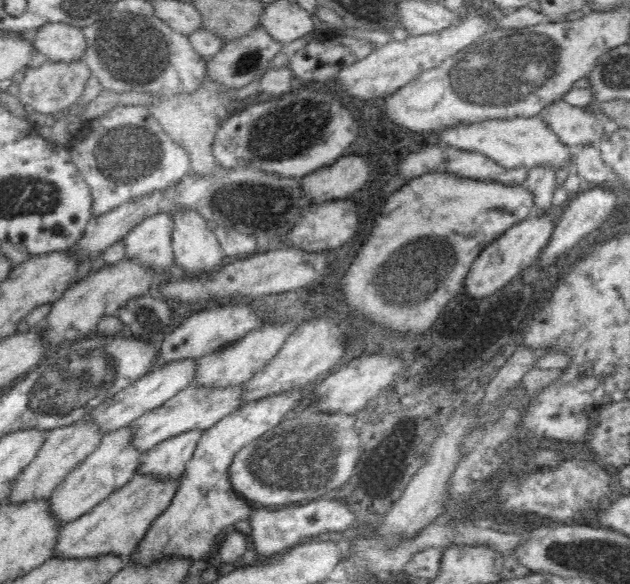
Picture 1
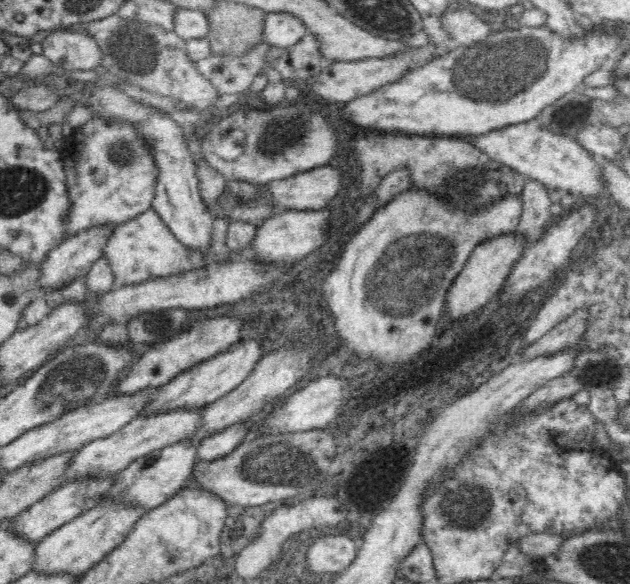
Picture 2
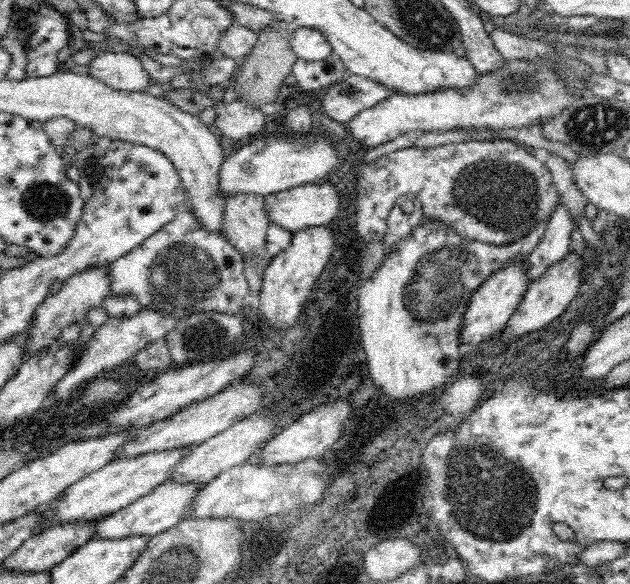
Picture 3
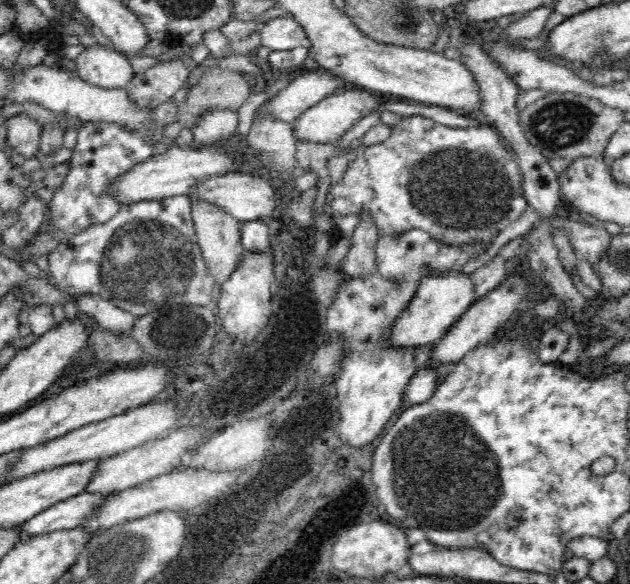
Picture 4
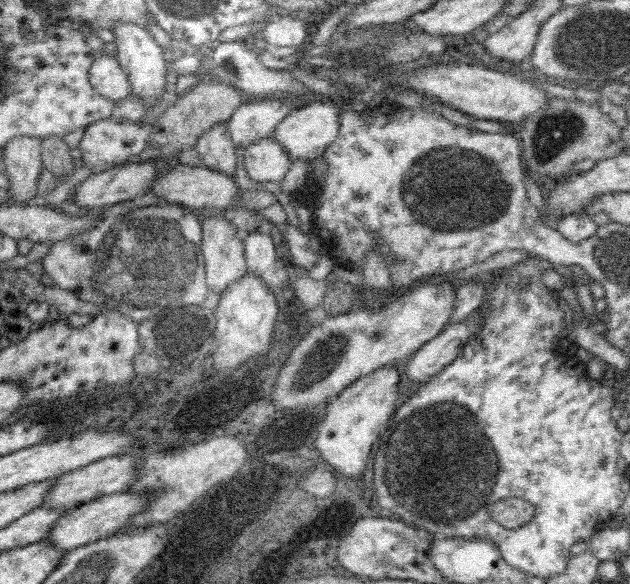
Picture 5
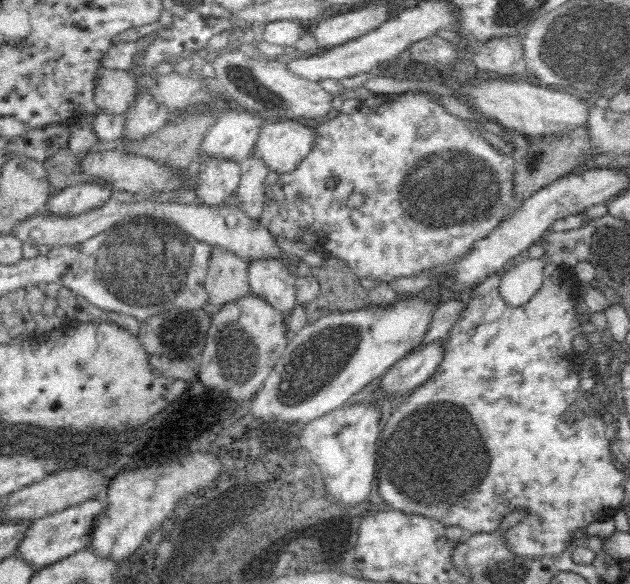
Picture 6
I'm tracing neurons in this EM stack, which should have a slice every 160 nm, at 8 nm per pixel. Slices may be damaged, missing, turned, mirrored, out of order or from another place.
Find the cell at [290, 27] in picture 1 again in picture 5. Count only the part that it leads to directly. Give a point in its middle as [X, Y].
[286, 32]

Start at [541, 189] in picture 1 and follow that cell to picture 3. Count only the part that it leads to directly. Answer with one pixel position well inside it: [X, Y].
[555, 246]

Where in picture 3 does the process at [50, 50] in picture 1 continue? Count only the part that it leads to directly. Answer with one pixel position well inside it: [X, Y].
[121, 71]

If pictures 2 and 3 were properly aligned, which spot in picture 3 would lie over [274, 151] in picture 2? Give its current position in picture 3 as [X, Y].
[306, 162]

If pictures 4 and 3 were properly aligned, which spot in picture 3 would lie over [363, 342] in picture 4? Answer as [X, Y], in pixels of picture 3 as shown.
[398, 351]

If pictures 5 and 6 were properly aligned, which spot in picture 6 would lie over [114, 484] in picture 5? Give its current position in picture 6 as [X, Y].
[114, 484]

